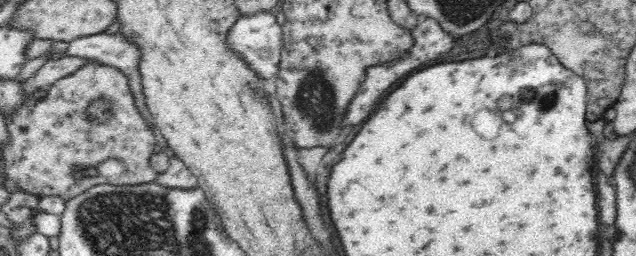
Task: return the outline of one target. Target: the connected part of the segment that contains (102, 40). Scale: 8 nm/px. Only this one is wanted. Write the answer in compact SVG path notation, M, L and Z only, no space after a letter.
M106 31L90 36L81 36L68 42L63 57L74 57L82 60L94 60L102 64L112 65L128 76L129 86L135 98L138 112L148 123L148 127L156 128L154 118L145 106L141 92L140 75L137 71L138 52L132 45L125 43L119 33L108 34Z

